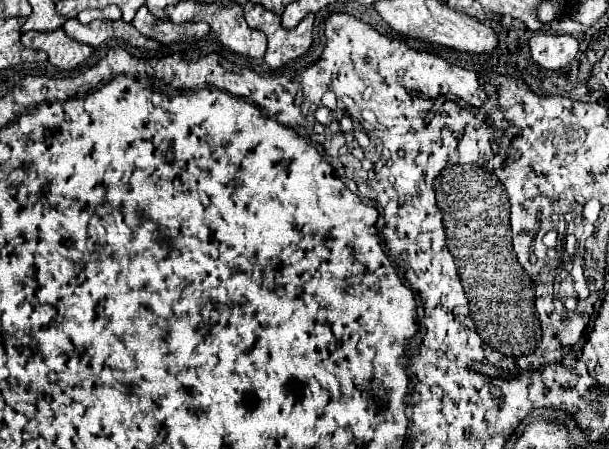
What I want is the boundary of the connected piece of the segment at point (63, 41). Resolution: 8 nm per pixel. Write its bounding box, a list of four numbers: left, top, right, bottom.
[21,29,91,71]

